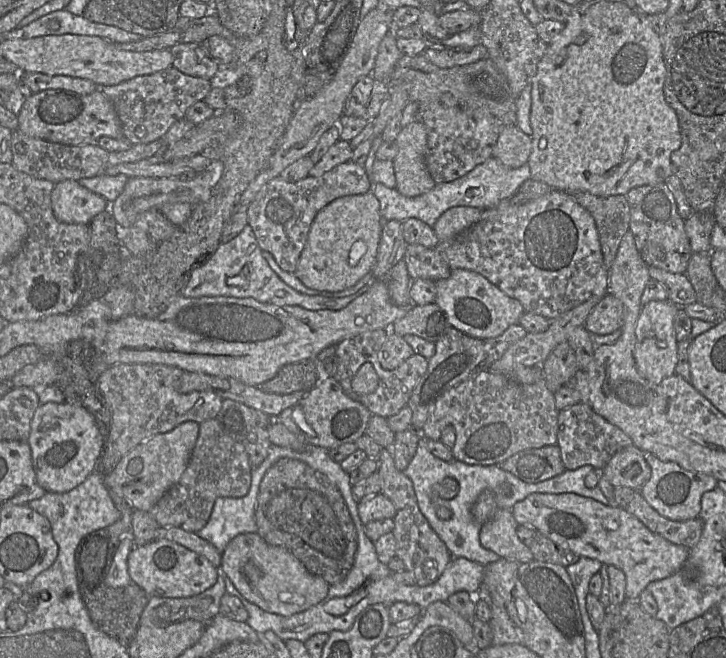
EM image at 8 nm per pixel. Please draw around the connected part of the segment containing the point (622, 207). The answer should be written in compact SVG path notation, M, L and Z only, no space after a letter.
M565 191L594 218L603 262L610 269L620 242L629 229L630 208L625 195L597 196L587 191Z

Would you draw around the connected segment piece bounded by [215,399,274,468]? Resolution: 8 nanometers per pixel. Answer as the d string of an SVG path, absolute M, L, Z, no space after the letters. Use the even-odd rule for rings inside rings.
M223 399L215 419L227 435L244 446L252 468L267 458L272 445L269 426L274 419L271 416L234 400Z

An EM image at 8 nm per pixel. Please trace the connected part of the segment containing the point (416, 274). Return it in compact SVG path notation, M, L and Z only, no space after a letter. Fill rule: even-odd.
M408 244L404 260L412 280L424 278L435 282L450 276L451 269L441 259L435 248Z

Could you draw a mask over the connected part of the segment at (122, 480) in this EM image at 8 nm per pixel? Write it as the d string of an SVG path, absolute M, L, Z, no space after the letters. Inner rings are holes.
M188 421L180 424L169 432L160 433L151 437L135 446L123 456L115 468L110 473L104 475L104 484L110 493L114 493L124 499L134 510L150 511L163 495L180 481L189 463L198 435L199 424Z

